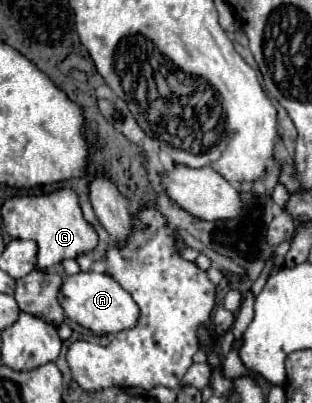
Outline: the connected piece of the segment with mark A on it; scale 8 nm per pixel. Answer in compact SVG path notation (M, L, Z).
M78 272L68 276L60 290L60 302L70 320L98 334L116 334L134 328L140 318L140 308L132 300L130 292L126 292L112 276L98 272Z

